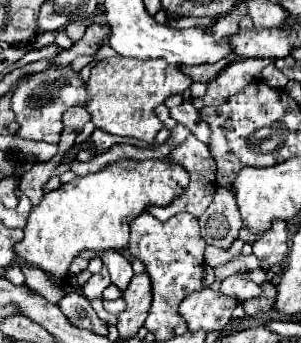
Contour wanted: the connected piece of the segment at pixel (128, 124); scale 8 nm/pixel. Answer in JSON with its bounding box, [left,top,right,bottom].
[85,57,191,143]

